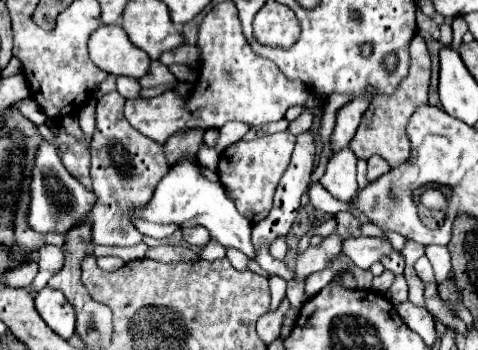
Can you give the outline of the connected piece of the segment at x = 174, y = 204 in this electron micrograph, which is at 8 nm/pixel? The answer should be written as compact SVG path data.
M184 156L176 164L172 164L170 172L156 186L148 206L136 210L132 220L134 226L150 238L166 238L174 230L184 226L204 226L208 228L210 236L224 248L236 248L250 258L254 256L254 246L250 240L250 222L236 212L236 206L226 196L224 186L220 182L210 182L202 174L202 166L196 156Z

